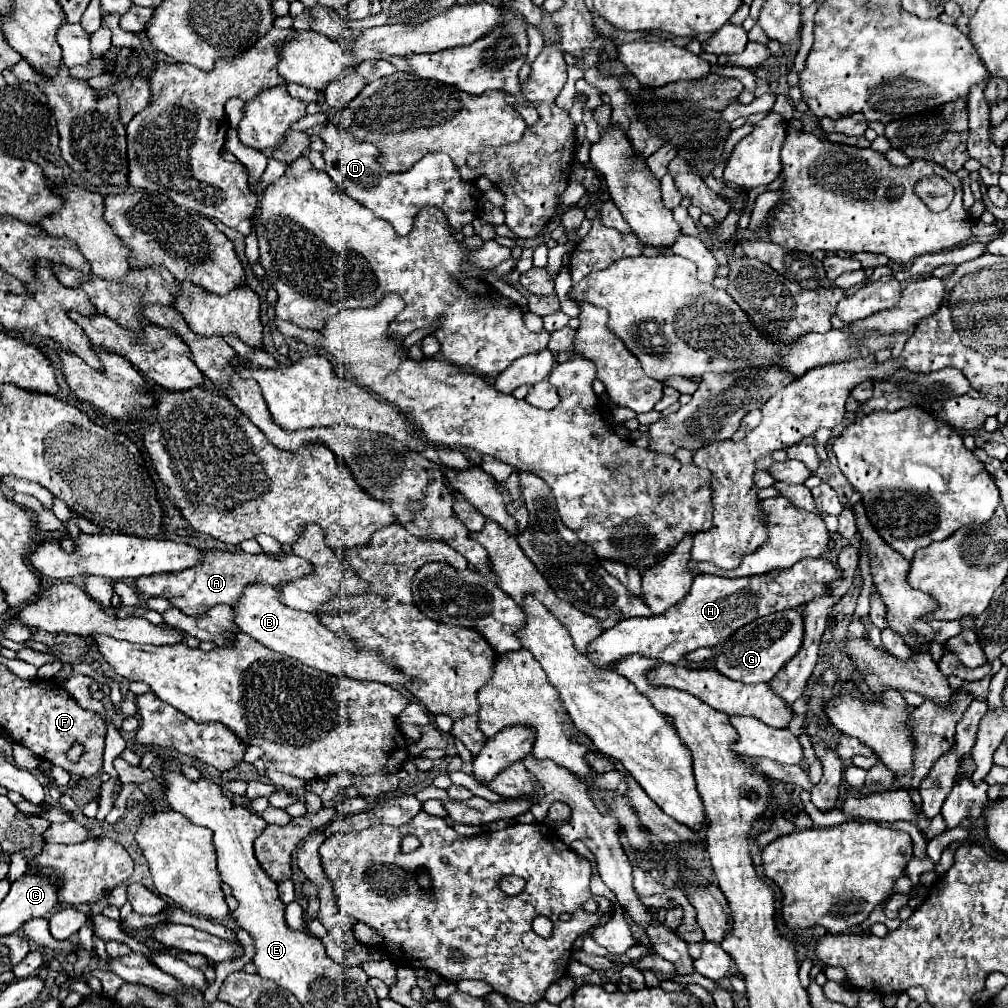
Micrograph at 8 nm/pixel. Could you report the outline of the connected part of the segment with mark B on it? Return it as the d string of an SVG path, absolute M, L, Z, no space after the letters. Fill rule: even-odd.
M267 584L245 586L243 598L239 598L239 602L233 606L233 614L235 614L235 626L239 626L243 634L255 638L259 644L267 646L269 650L277 650L279 654L295 658L311 668L317 668L335 676L345 674L347 678L355 678L355 680L381 682L381 684L399 686L399 688L407 686L407 676L391 668L381 654L355 650L349 638L345 636L341 638L339 634L333 634L331 630L327 630L315 614L287 608L285 604L277 600L273 586L267 586Z

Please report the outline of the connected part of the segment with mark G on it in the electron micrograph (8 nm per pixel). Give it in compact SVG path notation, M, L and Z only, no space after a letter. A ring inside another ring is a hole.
M799 610L773 612L749 622L747 626L731 634L721 646L721 652L715 660L715 670L719 670L723 676L731 680L739 680L745 684L769 682L783 668L783 664L797 654L801 642L803 642L801 612Z

